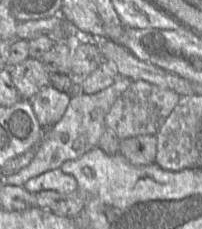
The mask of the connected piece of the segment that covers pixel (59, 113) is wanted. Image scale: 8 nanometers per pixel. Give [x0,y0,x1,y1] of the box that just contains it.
[30,84,69,129]

